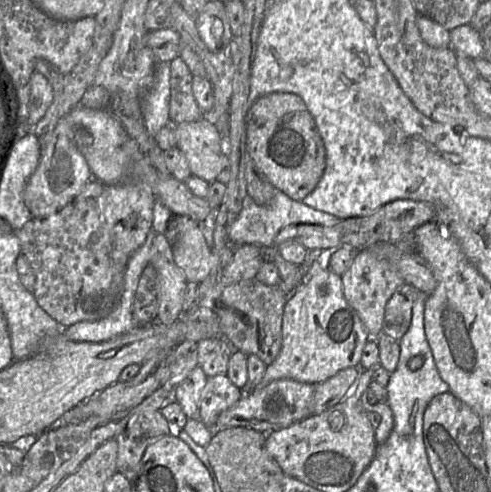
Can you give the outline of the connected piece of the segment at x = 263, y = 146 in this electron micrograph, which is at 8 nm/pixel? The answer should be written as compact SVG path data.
M287 92L258 98L246 114L246 145L254 164L276 189L302 202L318 185L326 167L326 148L304 100Z

